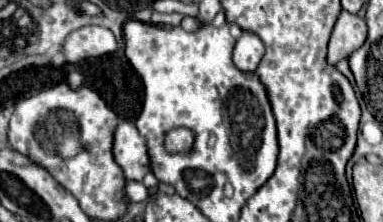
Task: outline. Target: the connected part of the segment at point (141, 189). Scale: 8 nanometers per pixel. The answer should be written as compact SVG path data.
M127 182L125 192L127 192L127 196L129 196L131 202L149 200L149 192L147 192L147 188L143 186L143 182Z

